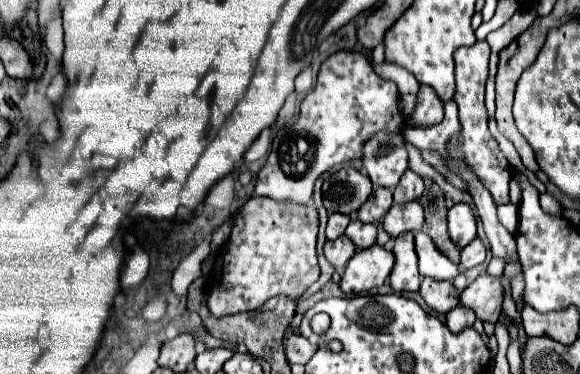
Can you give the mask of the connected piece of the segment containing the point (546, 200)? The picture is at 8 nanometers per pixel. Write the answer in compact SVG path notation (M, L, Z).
M546 192L540 194L539 201L543 211L548 212L550 216L562 216L562 206L556 202L554 196Z

